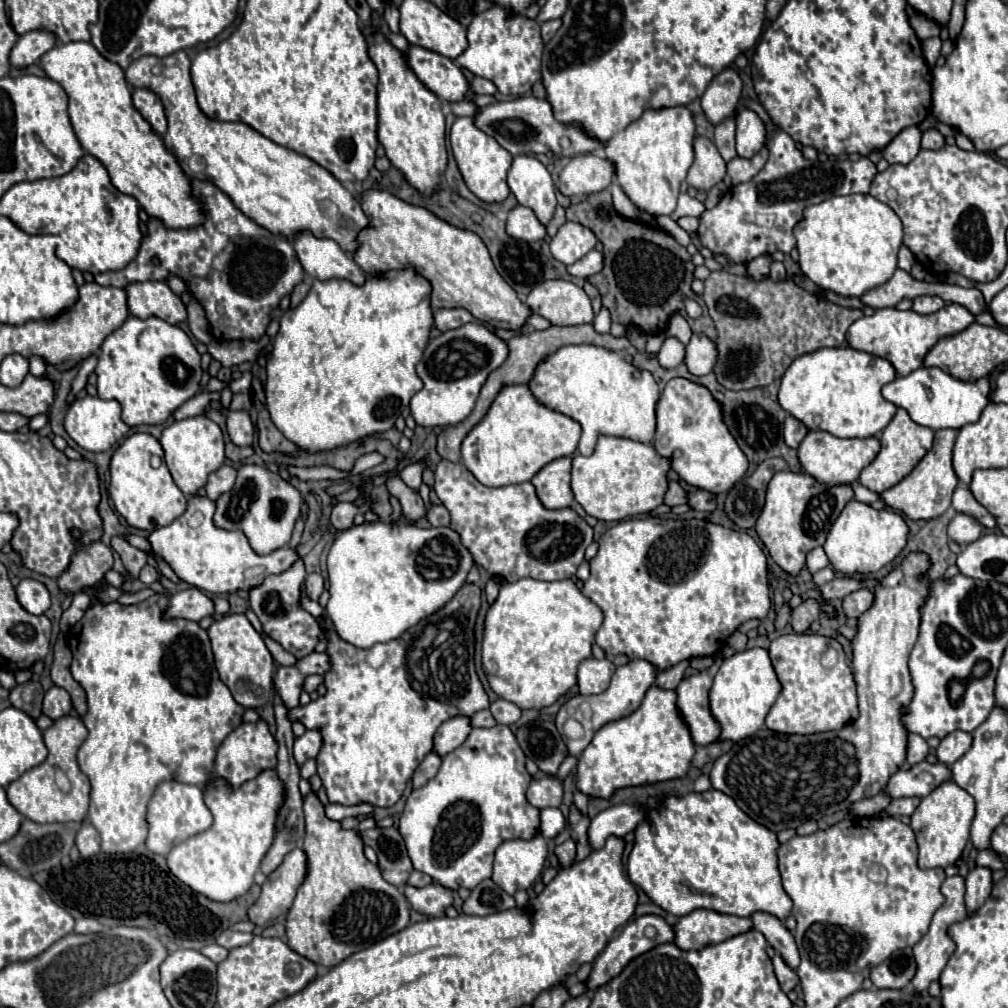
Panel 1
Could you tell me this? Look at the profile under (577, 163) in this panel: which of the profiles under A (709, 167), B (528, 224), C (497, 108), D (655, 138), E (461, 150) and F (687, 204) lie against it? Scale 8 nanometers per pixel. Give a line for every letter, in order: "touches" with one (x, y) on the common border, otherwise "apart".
A: apart
B: apart
C: touches (580, 153)
D: touches (611, 164)
E: apart
F: apart

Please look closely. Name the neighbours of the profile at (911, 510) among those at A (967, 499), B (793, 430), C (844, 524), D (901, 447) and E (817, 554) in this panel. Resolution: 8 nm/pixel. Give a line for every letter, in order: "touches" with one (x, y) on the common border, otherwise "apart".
A: touches (952, 495)
B: apart
C: touches (896, 511)
D: touches (913, 467)
E: apart

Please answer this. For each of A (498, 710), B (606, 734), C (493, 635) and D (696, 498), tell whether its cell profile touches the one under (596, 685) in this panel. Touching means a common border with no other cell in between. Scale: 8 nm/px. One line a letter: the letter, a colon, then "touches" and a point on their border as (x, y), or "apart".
A: apart
B: apart
C: touches (577, 669)
D: apart

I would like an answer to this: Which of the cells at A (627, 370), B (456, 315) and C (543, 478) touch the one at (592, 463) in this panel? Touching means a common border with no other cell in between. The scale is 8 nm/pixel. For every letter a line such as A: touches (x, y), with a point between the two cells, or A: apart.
A: touches (611, 435)
B: apart
C: touches (570, 481)

